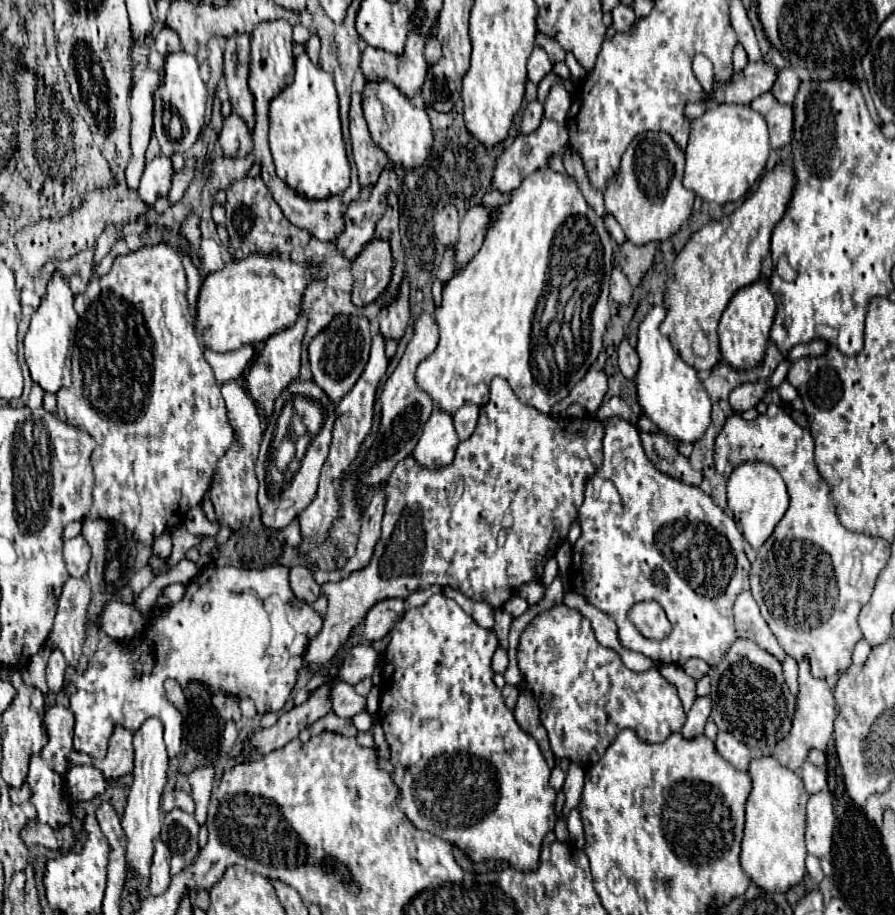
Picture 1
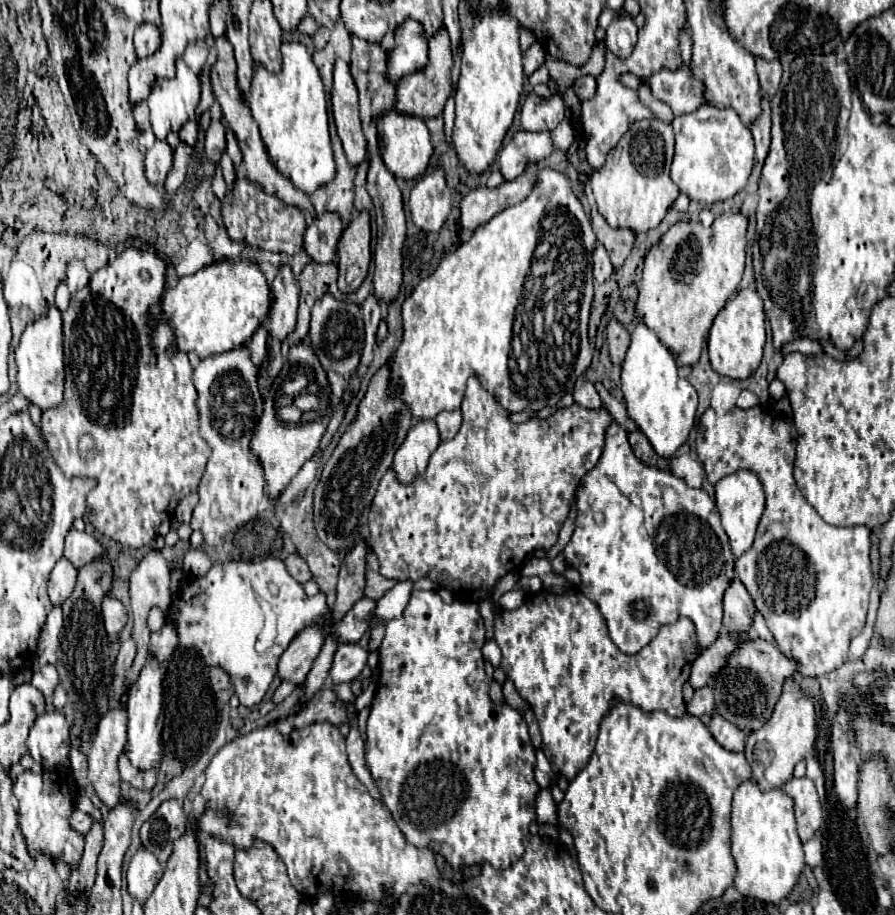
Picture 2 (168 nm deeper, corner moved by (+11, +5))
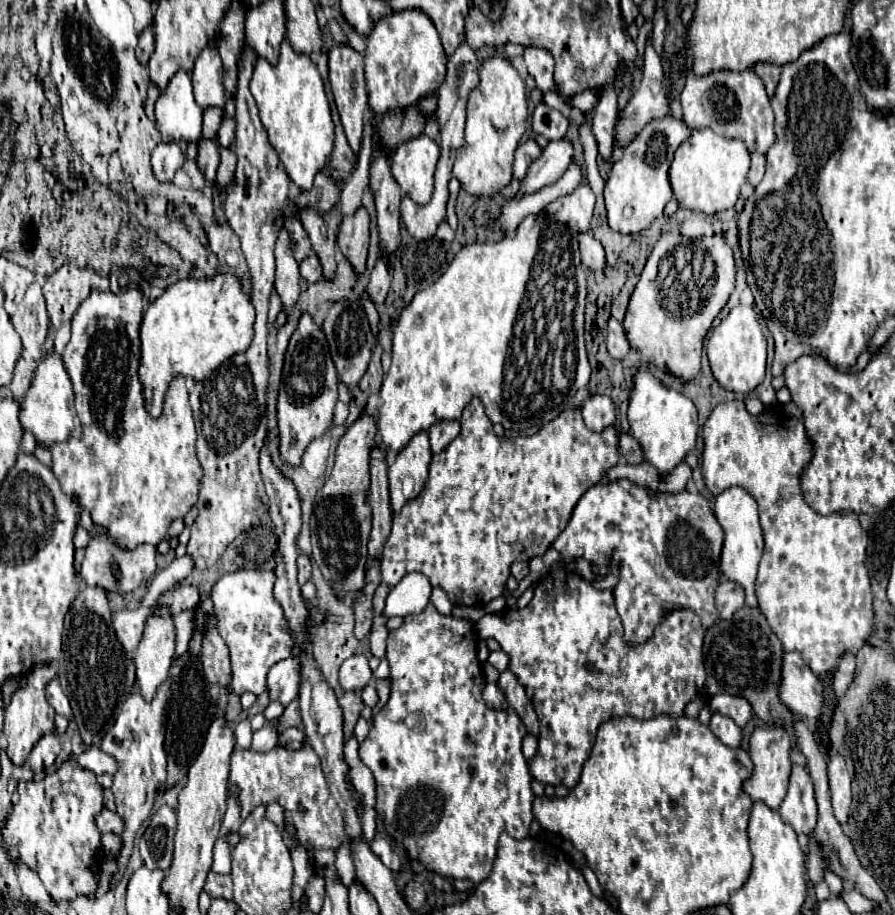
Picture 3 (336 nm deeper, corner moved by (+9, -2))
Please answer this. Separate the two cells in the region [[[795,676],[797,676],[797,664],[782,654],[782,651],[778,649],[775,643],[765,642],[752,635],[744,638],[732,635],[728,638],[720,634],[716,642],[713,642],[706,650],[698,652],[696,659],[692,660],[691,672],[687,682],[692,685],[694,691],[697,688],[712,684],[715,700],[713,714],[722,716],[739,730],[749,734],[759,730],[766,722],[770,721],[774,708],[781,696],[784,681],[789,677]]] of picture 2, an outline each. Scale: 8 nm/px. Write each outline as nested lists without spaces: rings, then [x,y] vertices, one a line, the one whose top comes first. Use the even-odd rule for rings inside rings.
[[[720,634],[716,642],[713,642],[706,650],[698,652],[696,659],[692,660],[691,672],[687,681],[692,685],[694,691],[711,684],[714,675],[725,666],[725,657],[733,654],[741,638],[737,635],[728,638]]]
[[[752,635],[741,638],[733,654],[725,657],[725,666],[714,675],[711,682],[715,700],[713,714],[722,716],[747,734],[755,732],[770,721],[784,681],[795,676],[797,664],[782,654],[775,643]]]

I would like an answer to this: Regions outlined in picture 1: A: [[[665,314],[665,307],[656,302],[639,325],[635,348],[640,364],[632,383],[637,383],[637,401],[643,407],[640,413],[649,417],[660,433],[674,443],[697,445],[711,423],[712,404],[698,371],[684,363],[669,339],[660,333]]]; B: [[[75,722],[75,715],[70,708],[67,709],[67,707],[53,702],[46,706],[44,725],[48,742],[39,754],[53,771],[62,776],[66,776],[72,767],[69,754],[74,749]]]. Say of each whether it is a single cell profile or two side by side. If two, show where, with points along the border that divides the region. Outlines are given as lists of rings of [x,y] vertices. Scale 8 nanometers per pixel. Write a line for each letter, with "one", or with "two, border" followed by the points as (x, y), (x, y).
A: one
B: one

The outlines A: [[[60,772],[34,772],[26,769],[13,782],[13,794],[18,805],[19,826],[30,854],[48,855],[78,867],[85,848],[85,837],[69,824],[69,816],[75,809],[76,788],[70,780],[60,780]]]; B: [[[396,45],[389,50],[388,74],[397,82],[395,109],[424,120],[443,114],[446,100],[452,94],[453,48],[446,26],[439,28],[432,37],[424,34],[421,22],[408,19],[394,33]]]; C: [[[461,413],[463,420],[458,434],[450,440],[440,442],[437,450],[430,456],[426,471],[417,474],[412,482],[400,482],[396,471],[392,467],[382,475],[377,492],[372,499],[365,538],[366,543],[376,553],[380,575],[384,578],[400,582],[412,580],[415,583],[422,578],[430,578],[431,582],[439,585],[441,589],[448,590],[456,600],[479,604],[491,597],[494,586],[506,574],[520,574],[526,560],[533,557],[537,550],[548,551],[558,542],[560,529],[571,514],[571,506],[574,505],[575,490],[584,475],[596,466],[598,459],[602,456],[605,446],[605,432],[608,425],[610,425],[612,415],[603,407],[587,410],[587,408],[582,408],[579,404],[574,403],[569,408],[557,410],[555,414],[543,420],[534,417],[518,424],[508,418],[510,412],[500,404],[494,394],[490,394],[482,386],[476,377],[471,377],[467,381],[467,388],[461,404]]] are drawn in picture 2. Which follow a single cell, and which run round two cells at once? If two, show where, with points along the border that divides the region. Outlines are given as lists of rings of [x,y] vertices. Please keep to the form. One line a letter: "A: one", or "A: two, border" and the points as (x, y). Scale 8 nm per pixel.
A: one
B: two, border (429, 37), (427, 61), (425, 64), (405, 75), (397, 83)
C: one

